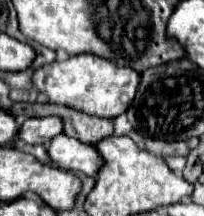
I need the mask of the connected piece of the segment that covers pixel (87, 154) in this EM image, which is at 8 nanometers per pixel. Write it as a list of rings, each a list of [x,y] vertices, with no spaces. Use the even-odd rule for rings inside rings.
[[[58,134],[48,144],[48,158],[64,170],[84,172],[86,176],[94,176],[102,166],[102,158],[96,154],[94,146],[84,144],[66,134]]]

